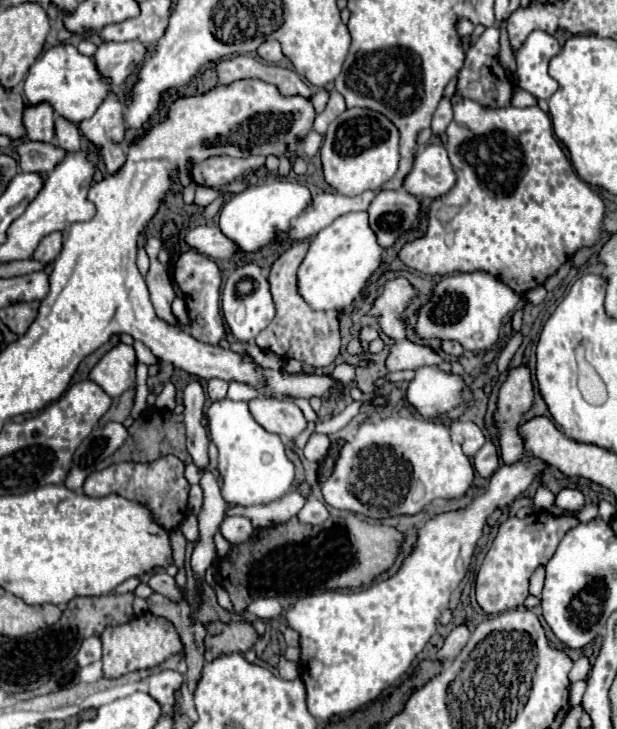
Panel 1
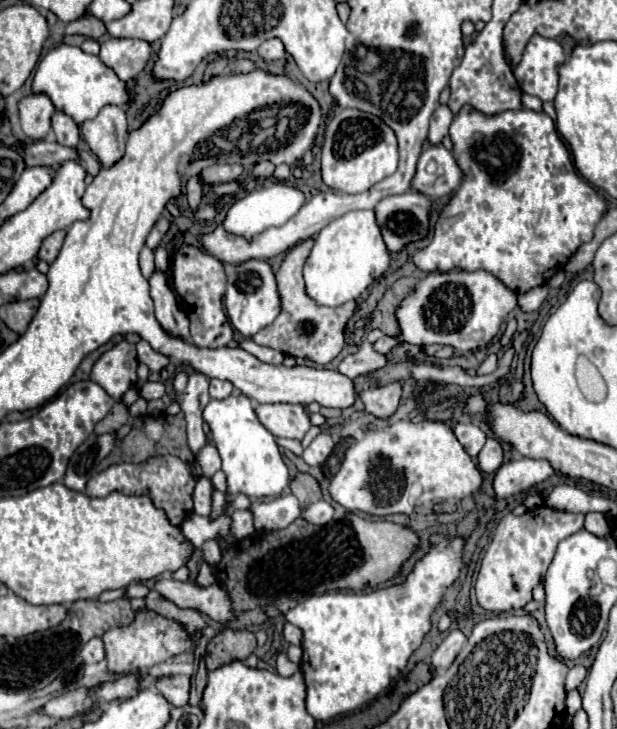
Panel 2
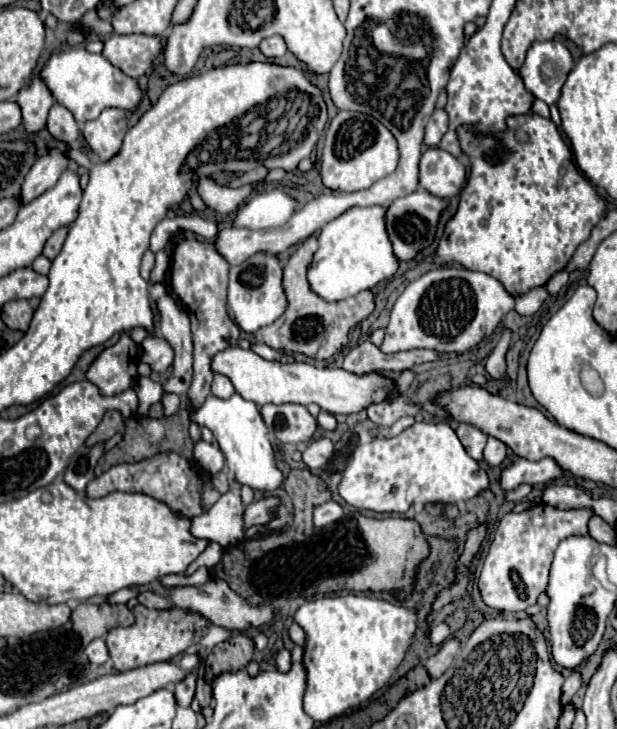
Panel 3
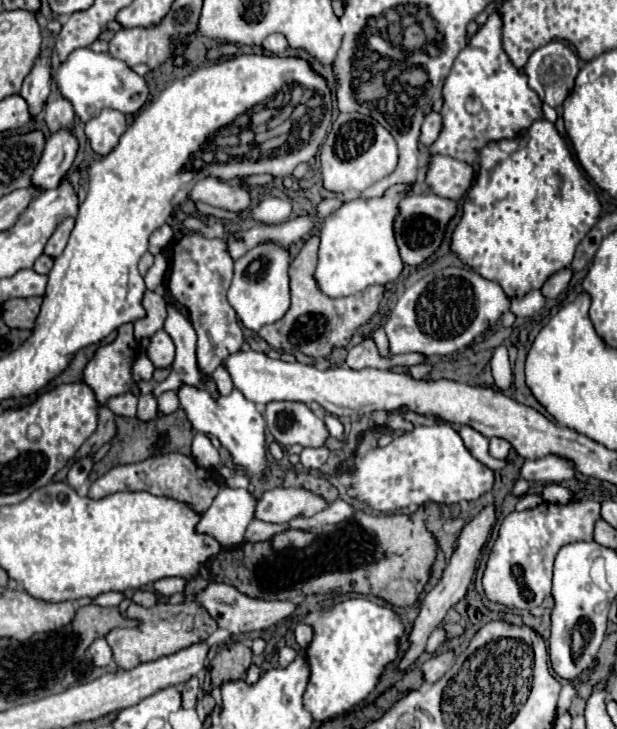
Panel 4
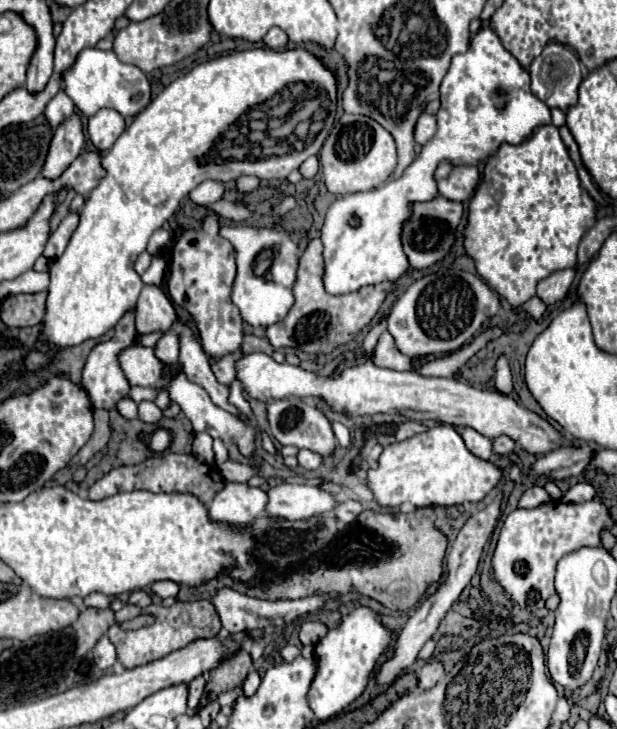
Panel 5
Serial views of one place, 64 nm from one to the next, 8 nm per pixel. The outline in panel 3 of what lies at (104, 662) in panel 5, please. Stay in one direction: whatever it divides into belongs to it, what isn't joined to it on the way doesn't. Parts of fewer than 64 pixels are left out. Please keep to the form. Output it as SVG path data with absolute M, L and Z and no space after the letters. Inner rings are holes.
M102 638L92 640L92 642L86 646L84 652L88 654L88 658L90 658L92 664L104 664L104 662L110 658L110 654L108 654L108 646L106 646L106 642L104 642Z

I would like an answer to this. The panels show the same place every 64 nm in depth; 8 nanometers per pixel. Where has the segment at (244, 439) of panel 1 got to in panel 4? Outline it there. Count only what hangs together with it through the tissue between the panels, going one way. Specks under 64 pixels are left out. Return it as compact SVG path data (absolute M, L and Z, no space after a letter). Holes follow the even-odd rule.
M182 384L176 394L178 394L180 406L184 408L194 430L214 434L220 440L220 444L230 450L236 466L246 468L248 472L252 472L254 478L264 476L264 470L266 470L264 426L266 426L266 422L264 422L260 410L256 408L256 404L246 400L238 388L234 388L232 394L222 396L218 400L214 400L208 390L202 390L202 388L196 388L190 384Z

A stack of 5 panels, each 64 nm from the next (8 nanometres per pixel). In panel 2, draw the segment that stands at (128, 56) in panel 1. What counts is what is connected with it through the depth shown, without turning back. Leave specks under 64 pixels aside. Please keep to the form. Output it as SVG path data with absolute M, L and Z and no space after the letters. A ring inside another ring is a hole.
M108 38L100 46L100 60L112 68L120 80L134 80L152 56L152 44L138 38Z

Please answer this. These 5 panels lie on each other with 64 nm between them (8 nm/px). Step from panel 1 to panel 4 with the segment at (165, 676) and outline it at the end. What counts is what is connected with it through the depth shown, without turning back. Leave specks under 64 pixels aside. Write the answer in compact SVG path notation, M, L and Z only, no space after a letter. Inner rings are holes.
M194 676L186 684L182 684L182 706L184 708L194 708L200 696L200 680Z

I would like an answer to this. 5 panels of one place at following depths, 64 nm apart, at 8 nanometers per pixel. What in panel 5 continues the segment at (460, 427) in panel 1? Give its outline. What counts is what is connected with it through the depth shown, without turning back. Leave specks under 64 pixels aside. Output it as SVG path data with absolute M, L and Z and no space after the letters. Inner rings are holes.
M464 428L462 430L462 438L468 446L468 450L472 454L476 454L482 460L490 460L492 458L492 440L482 436L480 432L476 432L474 428Z

